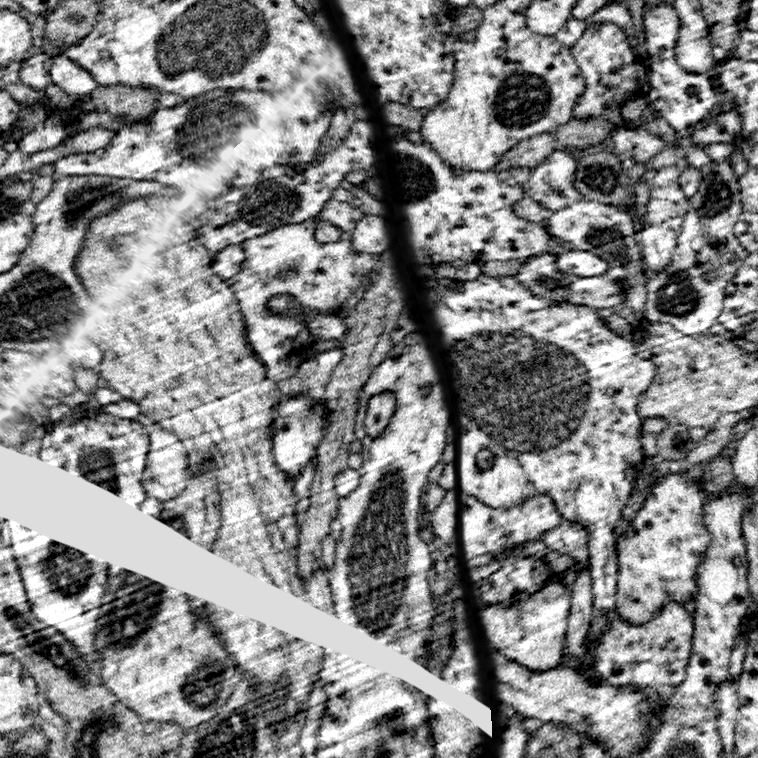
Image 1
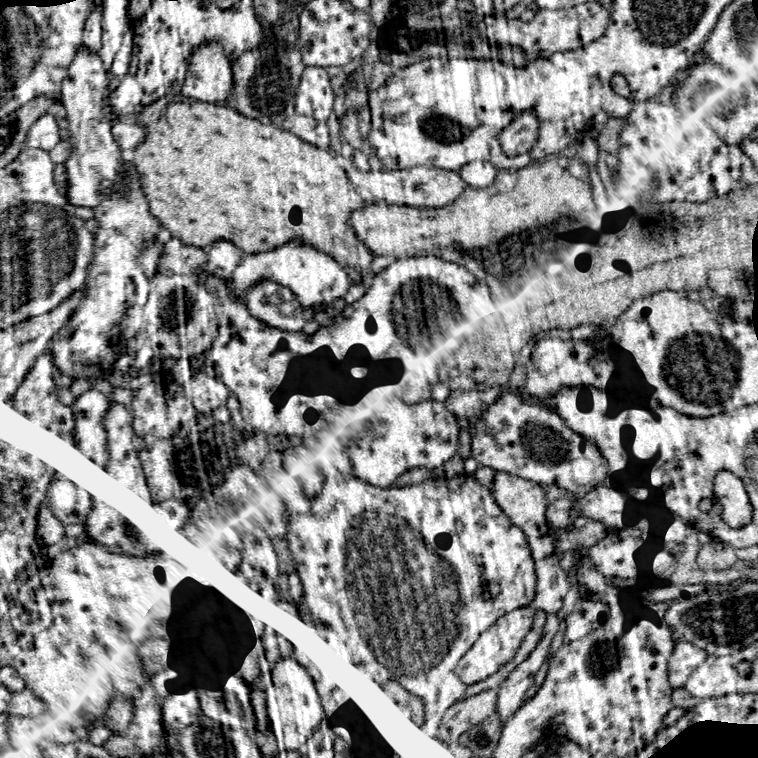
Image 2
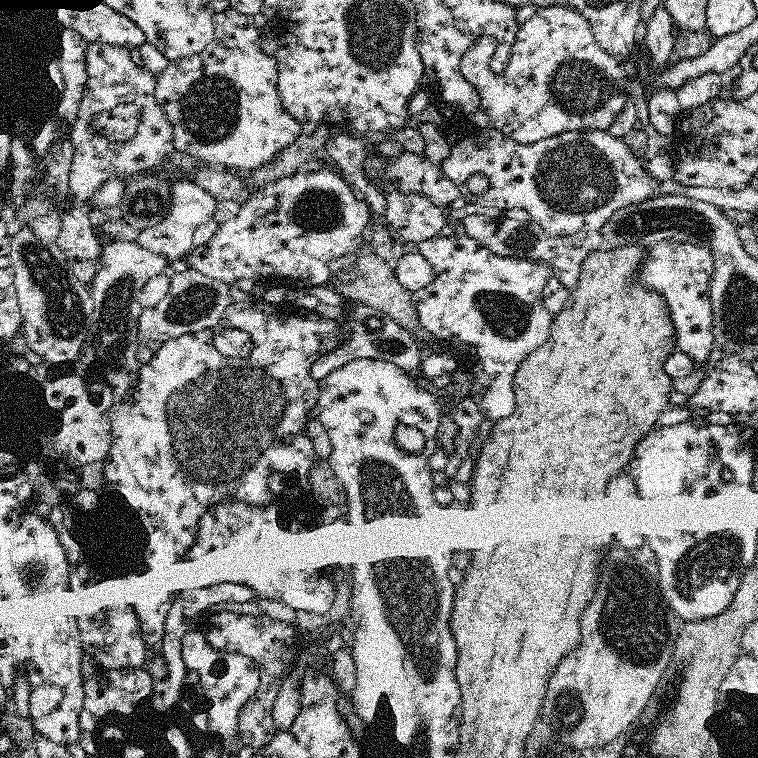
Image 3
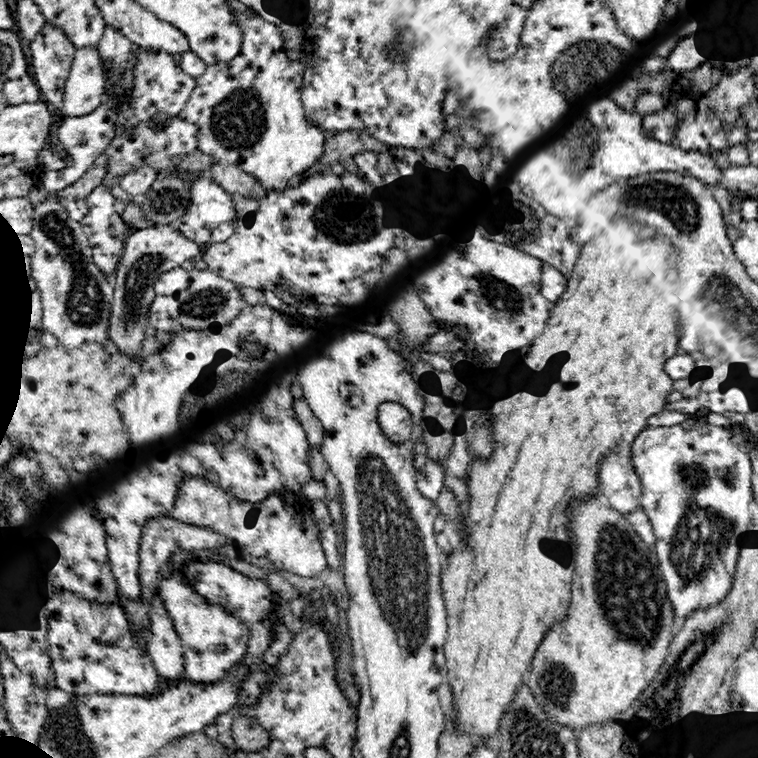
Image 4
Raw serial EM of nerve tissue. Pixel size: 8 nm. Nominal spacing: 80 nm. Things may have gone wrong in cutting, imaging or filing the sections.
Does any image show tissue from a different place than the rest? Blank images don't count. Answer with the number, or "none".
none

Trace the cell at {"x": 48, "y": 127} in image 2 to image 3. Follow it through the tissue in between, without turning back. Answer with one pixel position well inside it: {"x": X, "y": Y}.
{"x": 702, "y": 89}

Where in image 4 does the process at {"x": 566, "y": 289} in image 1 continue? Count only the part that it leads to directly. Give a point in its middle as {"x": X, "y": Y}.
{"x": 212, "y": 300}

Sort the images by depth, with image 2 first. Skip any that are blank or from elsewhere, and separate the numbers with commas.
2, 1, 4, 3

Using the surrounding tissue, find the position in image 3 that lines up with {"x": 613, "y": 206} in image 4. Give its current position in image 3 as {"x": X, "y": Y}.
{"x": 633, "y": 228}

